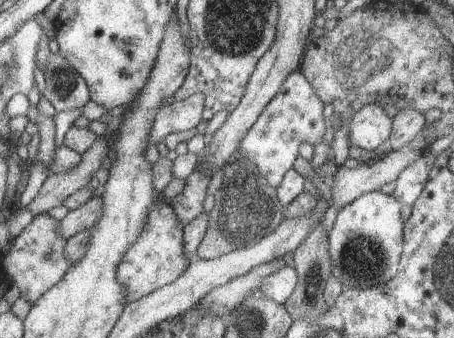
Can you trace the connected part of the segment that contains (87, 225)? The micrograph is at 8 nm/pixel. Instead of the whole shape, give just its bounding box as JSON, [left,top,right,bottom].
[59,197,102,241]

